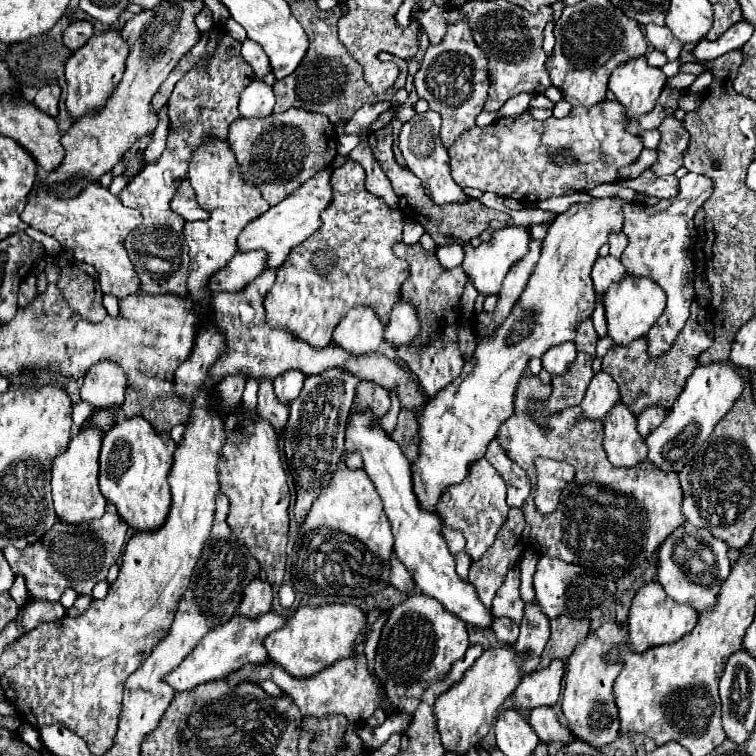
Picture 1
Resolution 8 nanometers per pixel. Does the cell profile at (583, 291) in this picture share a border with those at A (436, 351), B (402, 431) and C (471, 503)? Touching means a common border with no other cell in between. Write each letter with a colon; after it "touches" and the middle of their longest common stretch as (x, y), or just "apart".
A: touches (450, 382)
B: touches (418, 438)
C: touches (455, 484)

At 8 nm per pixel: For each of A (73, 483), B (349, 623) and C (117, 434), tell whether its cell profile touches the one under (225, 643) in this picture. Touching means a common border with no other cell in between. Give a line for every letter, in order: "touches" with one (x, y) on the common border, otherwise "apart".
A: apart
B: touches (268, 635)
C: apart

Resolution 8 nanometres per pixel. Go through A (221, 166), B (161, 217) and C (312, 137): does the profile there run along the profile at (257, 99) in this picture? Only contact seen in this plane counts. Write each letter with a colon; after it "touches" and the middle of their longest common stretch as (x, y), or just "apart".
A: apart
B: touches (239, 97)
C: touches (256, 117)

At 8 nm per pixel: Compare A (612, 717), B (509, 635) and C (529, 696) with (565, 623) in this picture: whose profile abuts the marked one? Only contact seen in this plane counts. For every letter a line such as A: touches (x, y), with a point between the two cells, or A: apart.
A: touches (576, 644)
B: apart
C: touches (554, 659)

